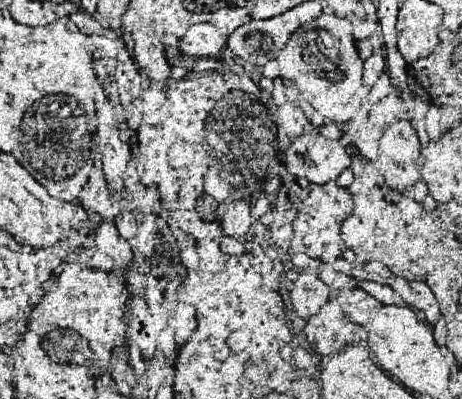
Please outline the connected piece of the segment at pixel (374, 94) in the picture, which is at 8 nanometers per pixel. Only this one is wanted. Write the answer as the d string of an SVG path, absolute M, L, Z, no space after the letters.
M384 72L384 74L376 80L376 84L368 90L368 100L370 100L370 102L378 102L380 98L388 96L390 92L392 92L392 80L390 80L390 76Z

